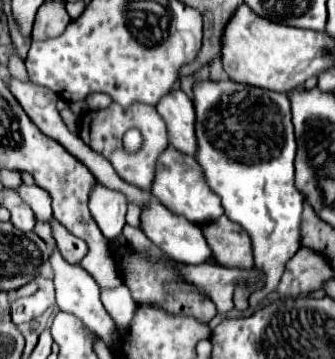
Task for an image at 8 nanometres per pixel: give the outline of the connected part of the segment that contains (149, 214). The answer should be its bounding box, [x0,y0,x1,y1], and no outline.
[140,200,212,264]

